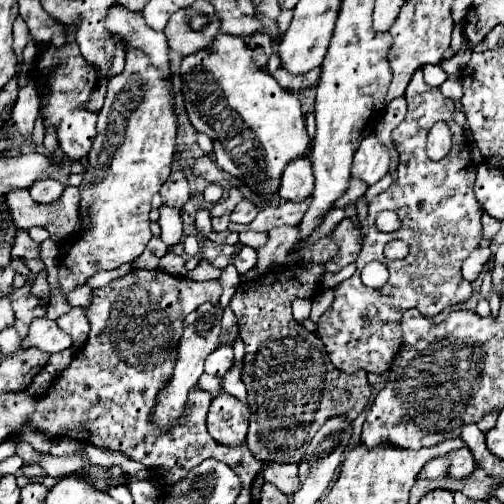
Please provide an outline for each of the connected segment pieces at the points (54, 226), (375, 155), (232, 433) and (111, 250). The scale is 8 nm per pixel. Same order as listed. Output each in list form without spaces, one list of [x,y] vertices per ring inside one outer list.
[[[66,186],[60,200],[56,200],[54,204],[37,204],[32,200],[27,189],[12,188],[6,198],[4,204],[8,206],[8,212],[12,216],[12,222],[18,224],[18,228],[32,228],[32,226],[44,226],[50,232],[50,238],[60,244],[66,238],[74,236],[74,228],[78,228],[78,190],[74,186]]]
[[[368,136],[362,140],[360,148],[354,154],[350,176],[352,180],[362,180],[372,186],[388,172],[388,164],[388,150],[376,140],[376,136]]]
[[[218,394],[208,410],[208,432],[220,444],[240,444],[248,432],[250,408],[234,396]]]
[[[130,46],[126,50],[126,68],[120,76],[114,76],[108,82],[108,92],[104,106],[98,116],[98,134],[88,152],[88,170],[78,186],[80,190],[80,230],[76,234],[78,244],[84,242],[84,248],[66,248],[58,264],[58,284],[64,296],[68,296],[76,286],[86,284],[86,280],[98,270],[112,270],[124,262],[134,262],[146,248],[152,238],[150,232],[150,202],[152,196],[162,188],[170,174],[170,164],[176,146],[176,114],[172,88],[166,78],[150,64],[148,56]]]

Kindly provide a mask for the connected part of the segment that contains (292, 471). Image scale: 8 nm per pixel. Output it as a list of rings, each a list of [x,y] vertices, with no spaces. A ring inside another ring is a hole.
[[[266,462],[262,476],[266,482],[274,484],[276,488],[280,488],[286,496],[290,496],[290,492],[294,492],[294,488],[298,488],[298,466],[296,464],[278,464],[278,462]]]

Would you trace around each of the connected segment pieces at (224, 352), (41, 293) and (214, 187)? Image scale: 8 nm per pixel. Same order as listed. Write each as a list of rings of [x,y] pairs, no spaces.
[[[218,346],[214,352],[208,354],[206,358],[206,372],[212,376],[222,378],[230,366],[234,362],[234,354],[232,354],[232,346]]]
[[[42,270],[42,272],[36,274],[30,292],[32,292],[32,296],[38,296],[38,298],[42,298],[42,300],[50,300],[52,292],[50,292],[50,284],[48,284],[48,274],[46,274],[46,270]]]
[[[208,183],[203,190],[203,197],[208,203],[216,203],[222,197],[222,186],[219,183]]]

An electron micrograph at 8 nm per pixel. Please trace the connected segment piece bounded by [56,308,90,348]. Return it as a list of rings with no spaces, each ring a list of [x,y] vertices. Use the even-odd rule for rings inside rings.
[[[72,308],[68,314],[60,316],[60,318],[56,320],[56,324],[58,324],[66,334],[72,336],[72,346],[74,346],[74,348],[80,348],[80,346],[86,342],[90,326],[88,326],[88,320],[86,320],[86,314],[84,314],[82,308]]]

